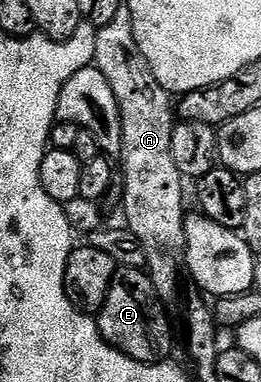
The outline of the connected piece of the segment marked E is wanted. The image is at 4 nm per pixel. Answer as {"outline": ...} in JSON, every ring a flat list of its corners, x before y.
{"outline":[[119,268,115,272,112,283,108,287,108,295,104,299,101,309,96,314,98,330,104,340,114,349,118,349,125,357,139,361,145,365,160,365,174,349,174,333,170,330,170,321,166,318,167,306,162,302,156,290,152,287,149,273,142,269]]}

